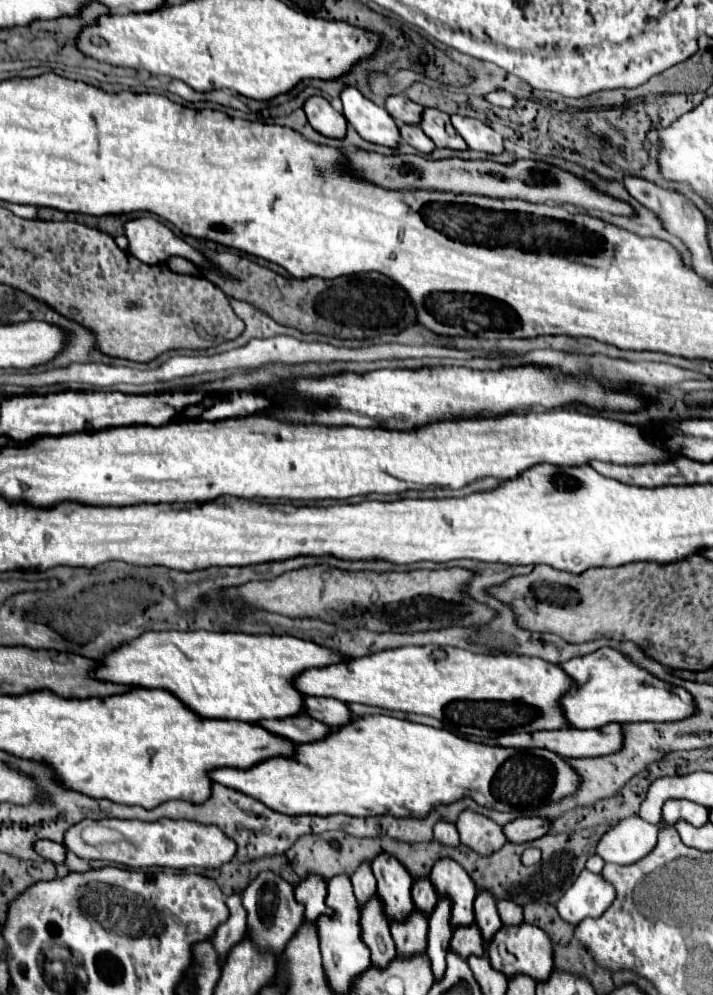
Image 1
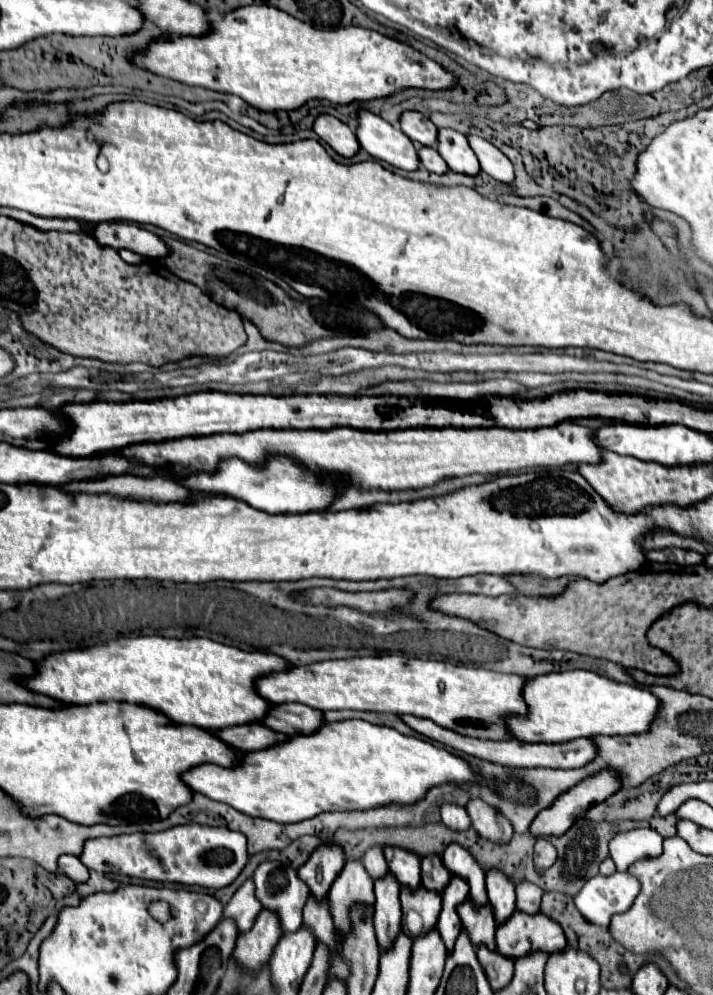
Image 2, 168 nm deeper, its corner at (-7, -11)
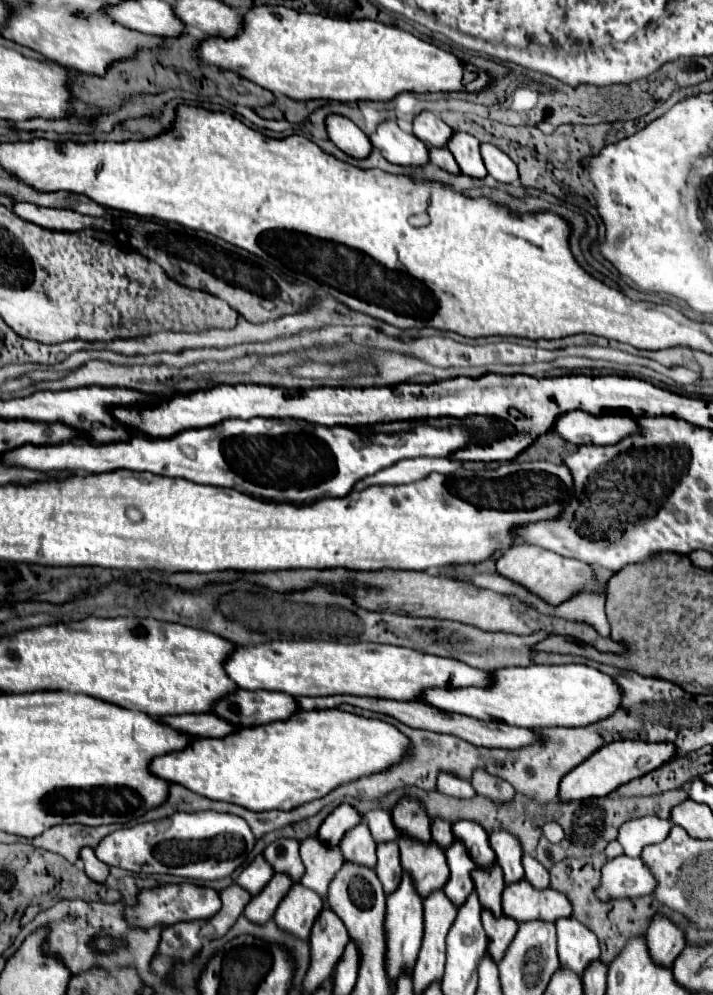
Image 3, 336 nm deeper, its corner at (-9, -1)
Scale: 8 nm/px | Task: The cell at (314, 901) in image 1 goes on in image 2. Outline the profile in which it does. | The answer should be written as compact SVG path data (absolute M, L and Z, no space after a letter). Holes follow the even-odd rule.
M321 846L311 854L309 862L297 872L299 878L309 886L311 894L319 900L327 898L335 878L343 870L343 852L337 846Z

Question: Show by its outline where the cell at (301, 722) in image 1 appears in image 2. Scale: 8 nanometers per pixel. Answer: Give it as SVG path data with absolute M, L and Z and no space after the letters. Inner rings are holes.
M259 724L231 726L231 728L225 728L225 730L217 730L213 734L219 736L229 746L241 750L241 752L265 750L265 748L271 748L275 744L289 740L289 736L275 734L275 730L267 730L267 726L259 726Z

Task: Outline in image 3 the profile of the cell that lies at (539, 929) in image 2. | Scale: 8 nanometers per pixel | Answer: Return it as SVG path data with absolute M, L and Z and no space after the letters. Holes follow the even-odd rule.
M523 878L517 884L505 886L503 912L517 922L555 922L559 916L571 916L571 902L563 892L555 888L537 890Z

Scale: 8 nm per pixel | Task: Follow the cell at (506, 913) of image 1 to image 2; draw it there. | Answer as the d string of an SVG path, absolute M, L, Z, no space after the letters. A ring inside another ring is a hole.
M519 882L517 886L517 912L537 914L543 890L531 882Z

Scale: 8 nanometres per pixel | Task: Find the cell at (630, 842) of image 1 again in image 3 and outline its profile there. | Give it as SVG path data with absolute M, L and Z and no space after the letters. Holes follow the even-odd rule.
M659 816L635 818L635 820L625 822L619 828L619 838L617 840L621 842L627 856L637 858L645 846L665 840L671 826L673 826L671 820L661 820Z

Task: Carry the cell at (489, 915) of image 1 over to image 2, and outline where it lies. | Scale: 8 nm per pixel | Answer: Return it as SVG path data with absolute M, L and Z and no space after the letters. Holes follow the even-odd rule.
M491 870L487 874L487 894L489 906L493 908L495 914L495 924L501 926L515 912L515 886L505 874Z

